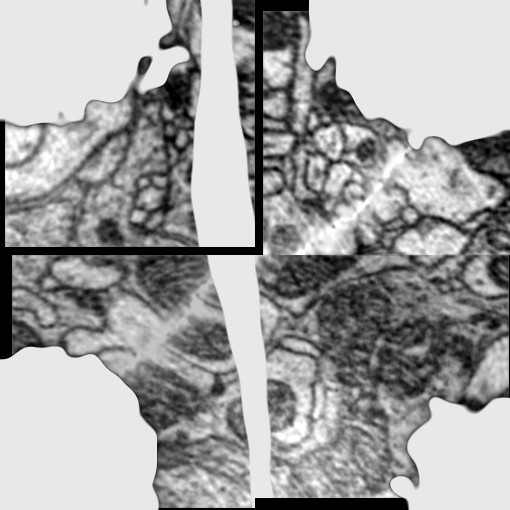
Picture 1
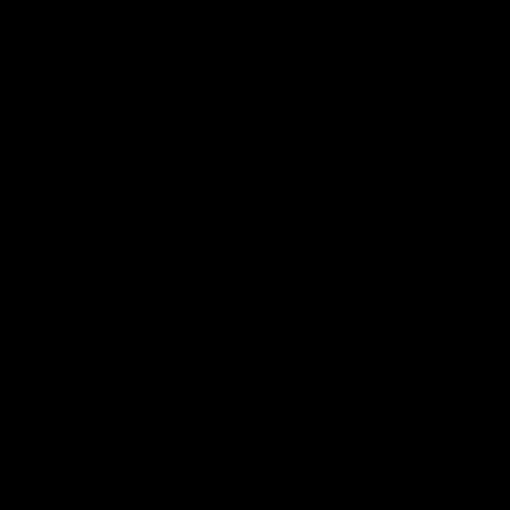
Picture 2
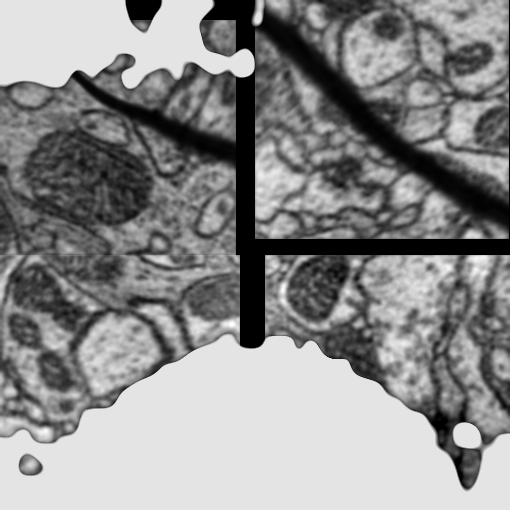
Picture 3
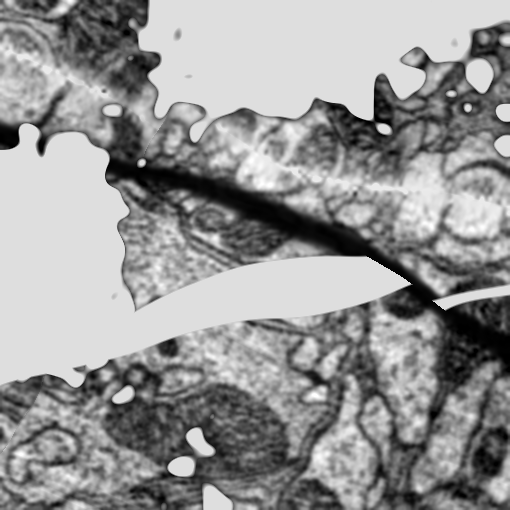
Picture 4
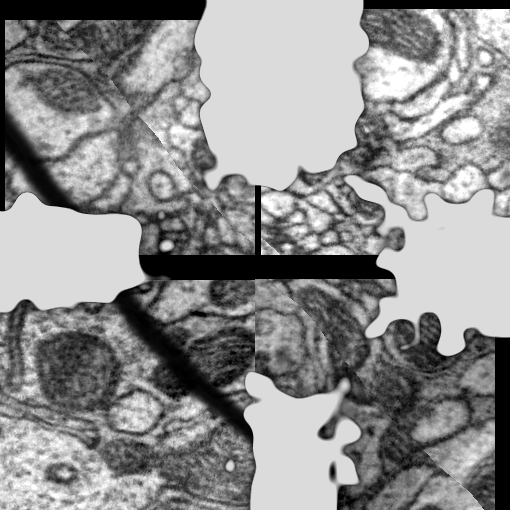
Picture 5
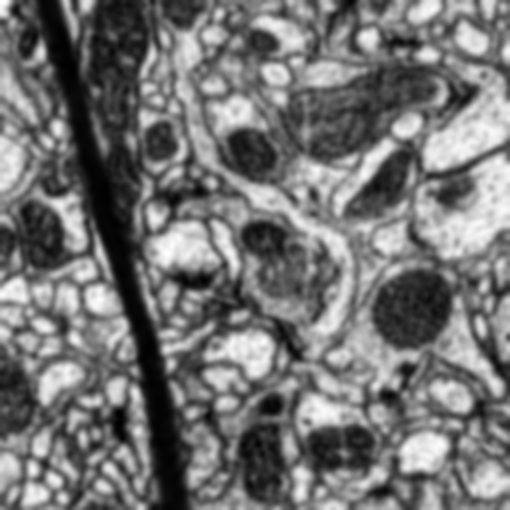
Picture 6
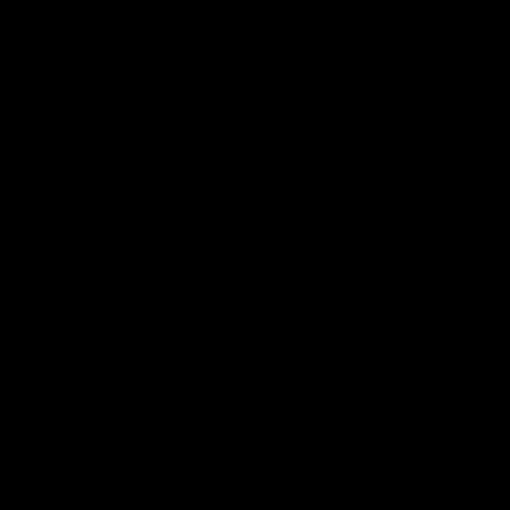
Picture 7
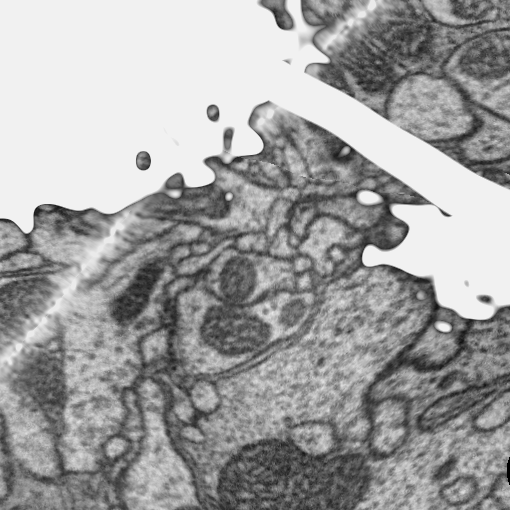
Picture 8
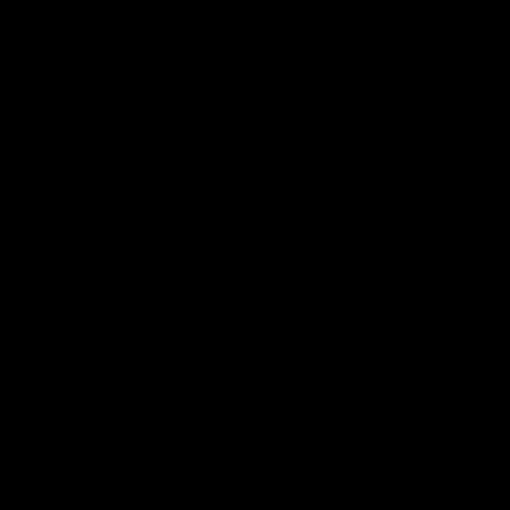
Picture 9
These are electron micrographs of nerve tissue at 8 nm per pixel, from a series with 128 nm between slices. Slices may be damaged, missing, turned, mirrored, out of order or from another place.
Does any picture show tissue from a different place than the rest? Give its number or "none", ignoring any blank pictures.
6

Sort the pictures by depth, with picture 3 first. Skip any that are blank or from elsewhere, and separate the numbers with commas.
3, 8, 4, 5, 1

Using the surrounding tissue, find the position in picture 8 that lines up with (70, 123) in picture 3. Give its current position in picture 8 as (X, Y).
(284, 431)

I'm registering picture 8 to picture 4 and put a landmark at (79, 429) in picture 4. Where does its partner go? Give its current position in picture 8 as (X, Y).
(408, 465)

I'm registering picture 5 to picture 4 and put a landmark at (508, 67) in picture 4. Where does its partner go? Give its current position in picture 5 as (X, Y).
(502, 82)

